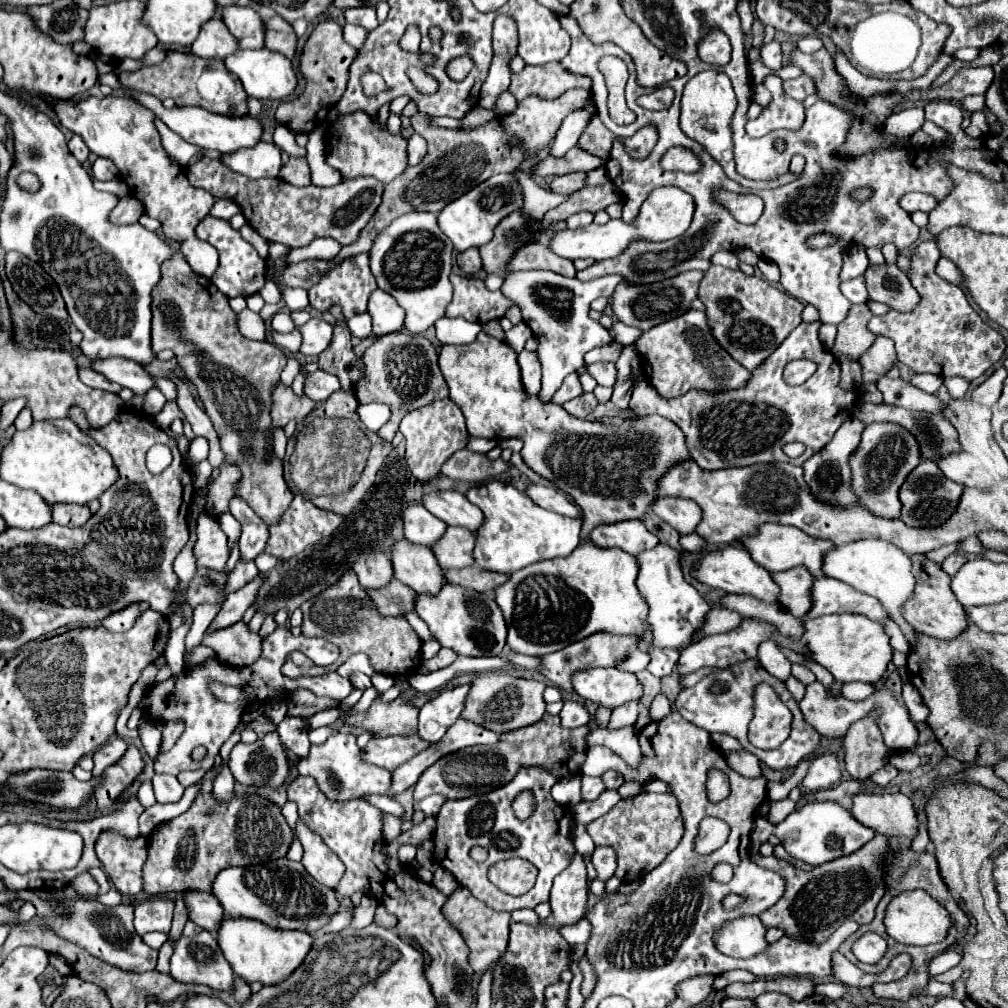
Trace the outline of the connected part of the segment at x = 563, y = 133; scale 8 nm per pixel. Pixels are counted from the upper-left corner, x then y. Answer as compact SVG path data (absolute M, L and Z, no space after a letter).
M576 109L572 111L560 125L554 141L552 141L552 149L550 155L554 157L562 157L568 149L572 149L578 143L580 133L588 127L588 121L592 121L596 113L590 113L586 109Z

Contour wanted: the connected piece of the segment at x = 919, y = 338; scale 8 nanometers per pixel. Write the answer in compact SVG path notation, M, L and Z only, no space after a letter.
M936 241L918 243L910 257L908 277L922 295L922 301L908 313L896 313L890 309L886 315L872 317L868 329L892 339L896 343L898 361L908 365L914 373L934 373L942 379L962 377L974 381L1002 357L1006 347L1004 337L980 319L960 287L948 283L936 273L938 259L940 251Z

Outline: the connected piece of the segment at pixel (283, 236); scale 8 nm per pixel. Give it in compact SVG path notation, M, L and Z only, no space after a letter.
M202 157L198 163L188 167L186 175L194 187L202 187L218 199L226 197L236 201L248 225L252 225L270 243L284 243L288 247L304 247L318 237L330 237L342 247L350 245L376 213L384 193L384 183L376 181L376 177L342 177L338 185L324 189L314 185L296 187L280 177L252 181L208 157Z

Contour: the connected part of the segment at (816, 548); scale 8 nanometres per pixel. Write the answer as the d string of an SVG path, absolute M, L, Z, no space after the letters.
M764 523L752 537L744 537L742 545L752 555L752 559L768 571L786 571L796 565L804 565L814 577L822 577L822 555L834 545L824 539L814 539L796 527L784 527L776 523Z

